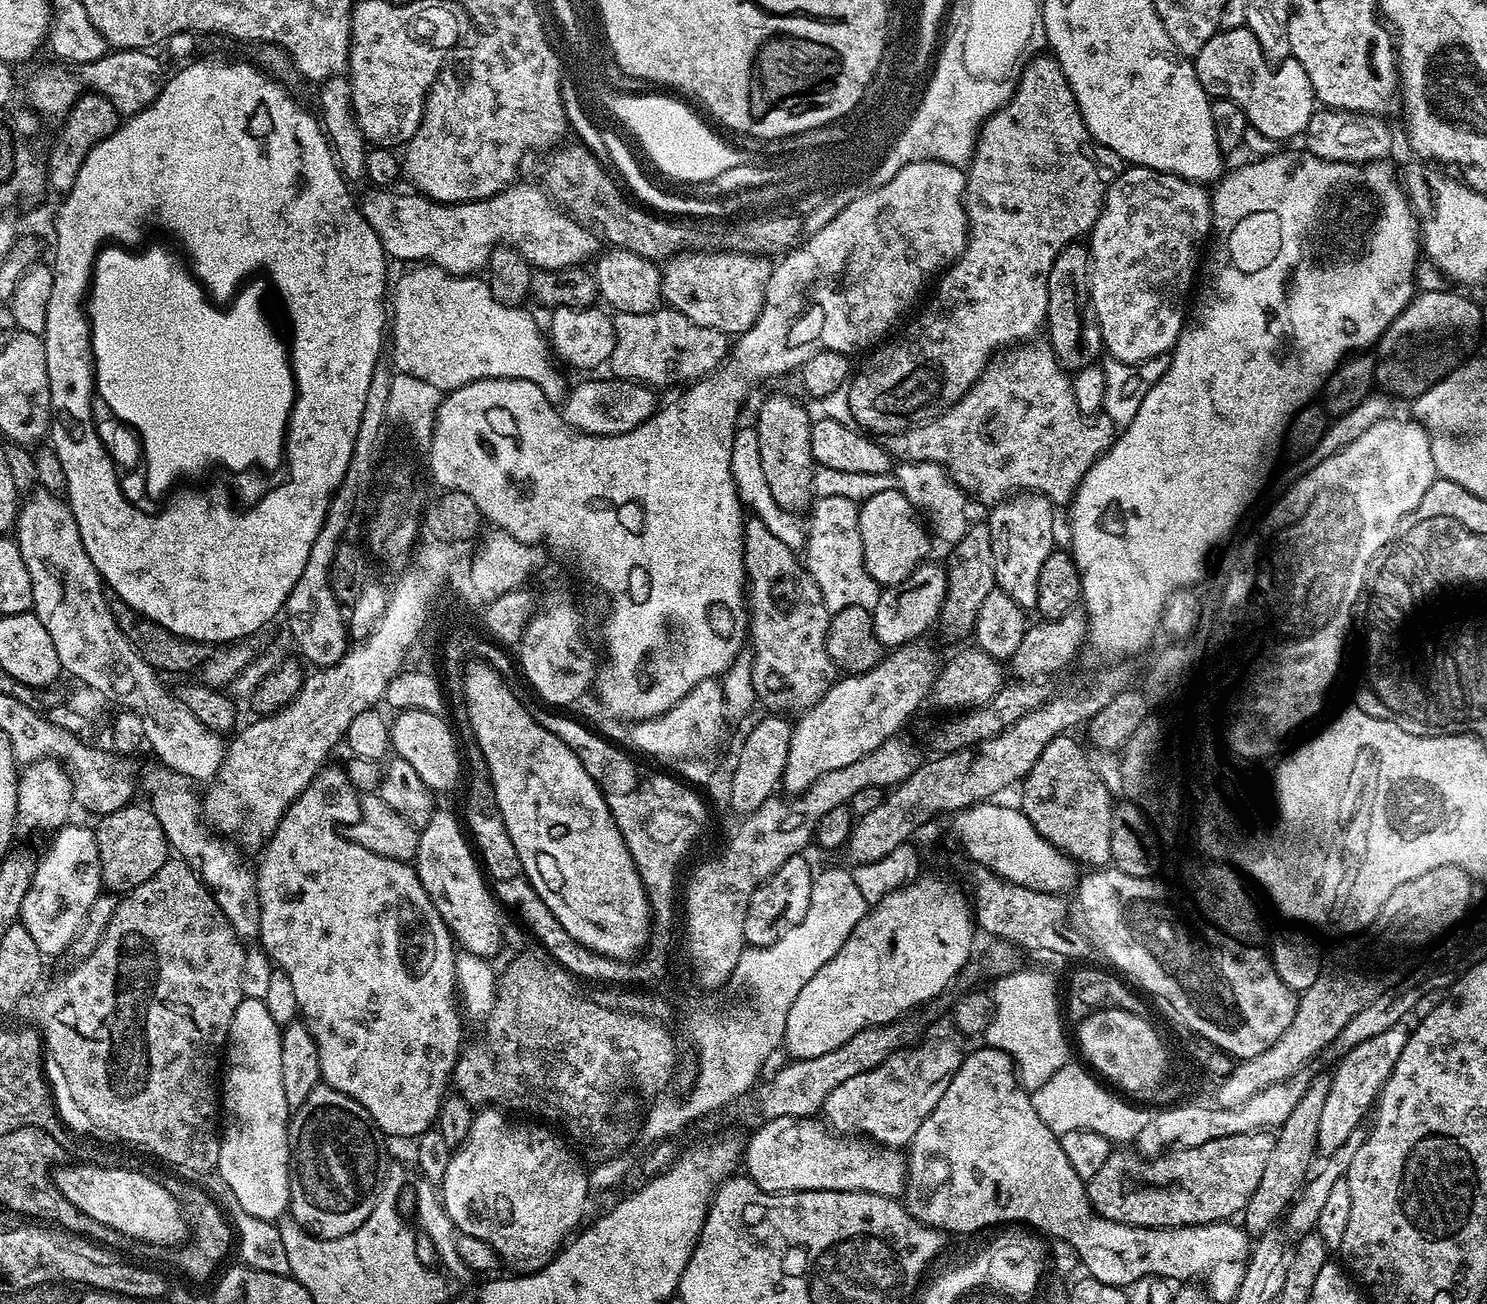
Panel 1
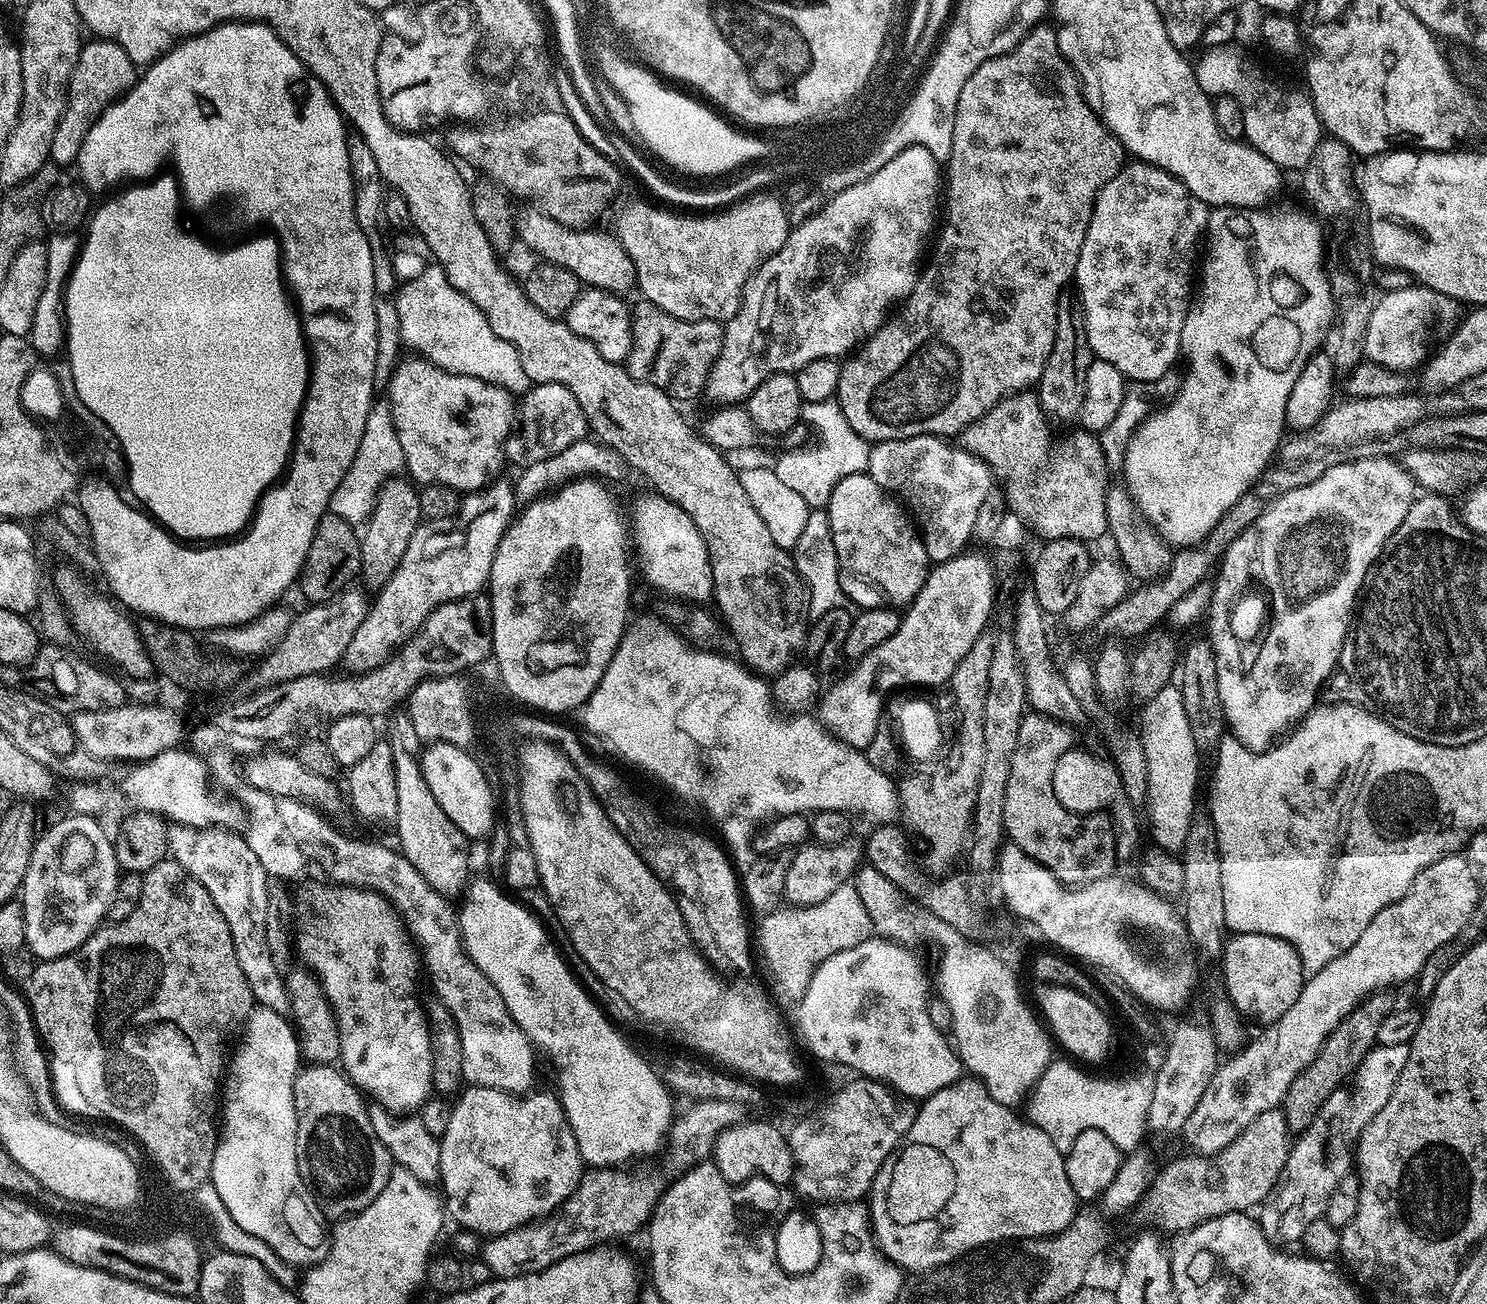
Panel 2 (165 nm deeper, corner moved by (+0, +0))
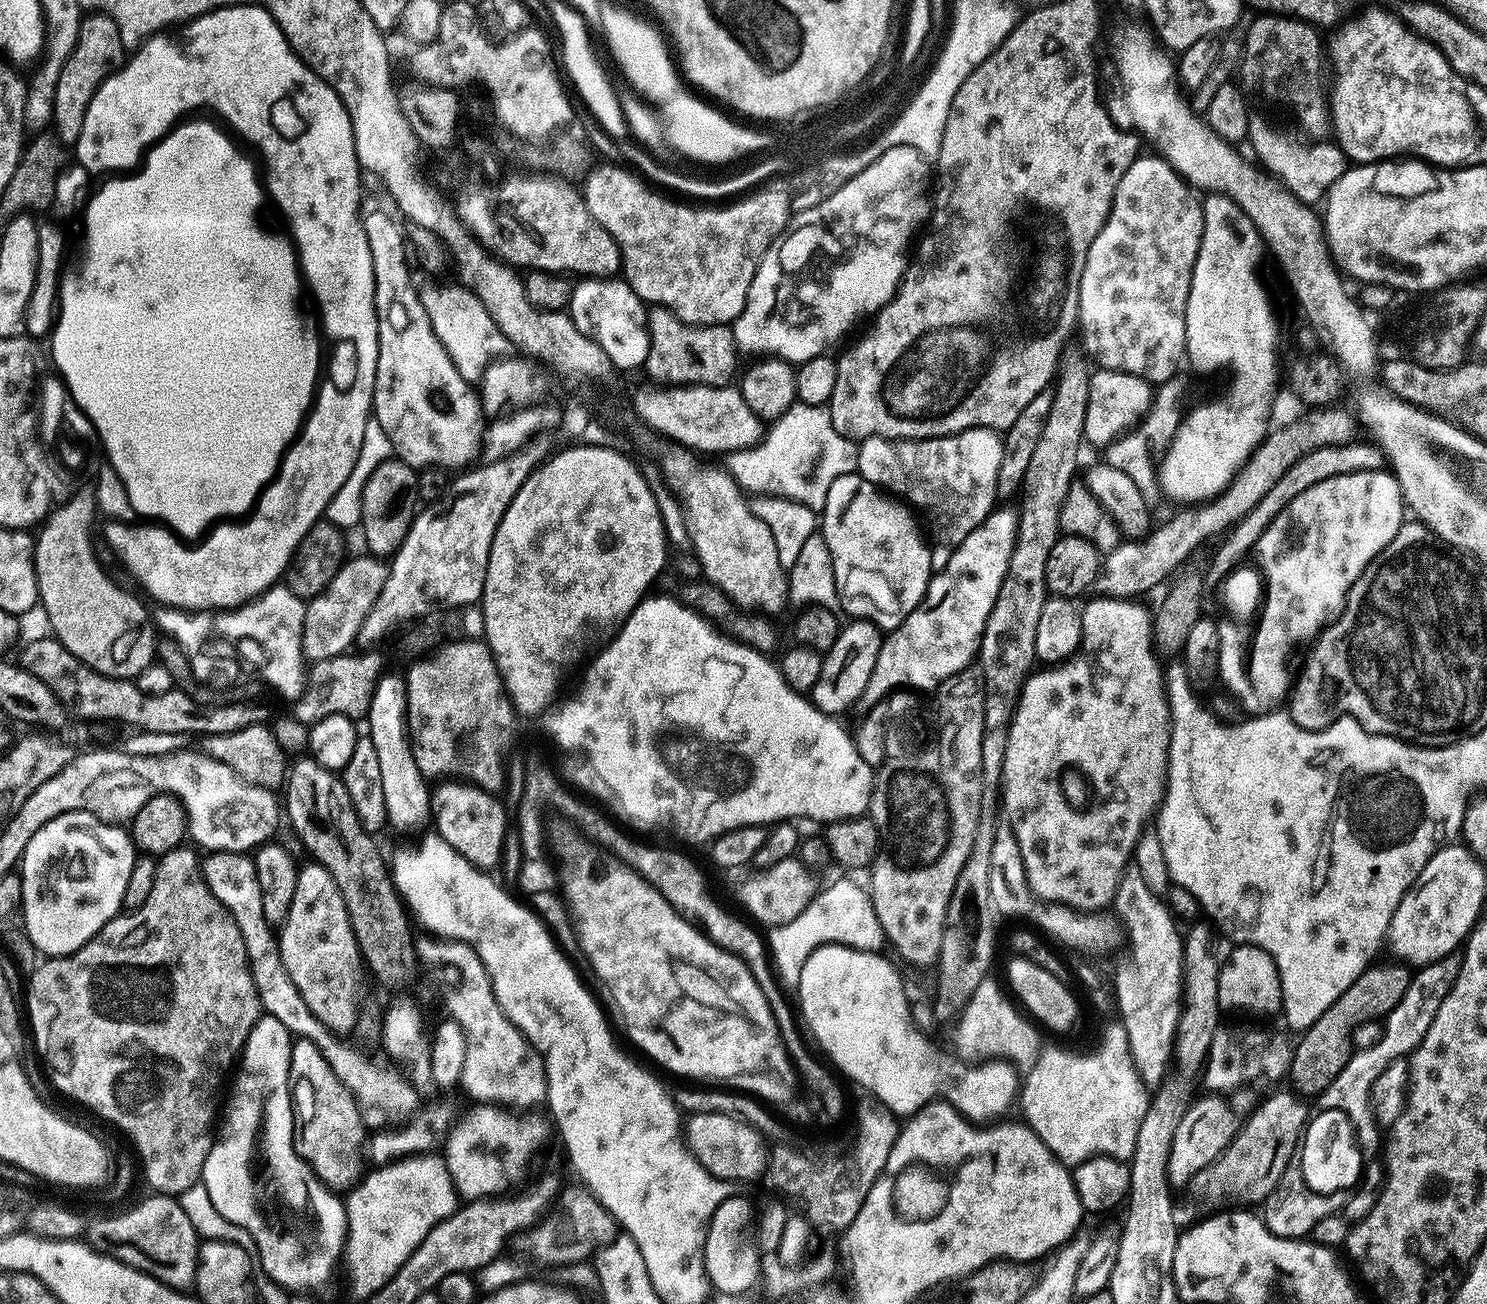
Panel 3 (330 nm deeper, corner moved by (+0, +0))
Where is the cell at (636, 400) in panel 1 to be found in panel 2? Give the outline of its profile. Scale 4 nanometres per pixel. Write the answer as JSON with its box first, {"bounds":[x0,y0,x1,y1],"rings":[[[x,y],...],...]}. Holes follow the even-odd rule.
{"bounds":[504,384,590,470],"rings":[[[538,384],[523,393],[518,404],[518,423],[504,444],[504,455],[507,463],[517,464],[517,469],[523,470],[540,459],[550,458],[558,454],[571,443],[585,439],[590,429],[586,414],[582,414],[582,406],[561,384]]]}

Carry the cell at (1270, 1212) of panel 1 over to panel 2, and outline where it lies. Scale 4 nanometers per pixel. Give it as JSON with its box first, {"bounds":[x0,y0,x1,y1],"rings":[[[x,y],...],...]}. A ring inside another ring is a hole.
{"bounds":[1282,990,1394,1134],"rings":[[[1381,990],[1359,1004],[1324,1039],[1322,1050],[1318,1050],[1314,1062],[1310,1062],[1310,1066],[1306,1066],[1306,1070],[1302,1070],[1302,1074],[1298,1074],[1294,1082],[1290,1082],[1290,1090],[1286,1090],[1282,1105],[1289,1133],[1299,1134],[1307,1130],[1307,1127],[1314,1121],[1315,1115],[1322,1109],[1323,1103],[1335,1091],[1345,1087],[1346,1081],[1355,1073],[1362,1058],[1366,1058],[1368,1051],[1376,1047],[1378,1028],[1394,1010],[1392,995],[1391,991]]]}

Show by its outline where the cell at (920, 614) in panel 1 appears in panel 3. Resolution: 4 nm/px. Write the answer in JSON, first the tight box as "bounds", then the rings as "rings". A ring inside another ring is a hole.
{"bounds":[810,620,884,717],"rings":[[[852,620],[841,627],[834,646],[823,653],[822,674],[814,682],[810,699],[814,707],[827,716],[839,717],[840,712],[861,703],[870,674],[874,674],[874,662],[878,662],[878,650],[884,644],[881,629],[869,620]]]}

